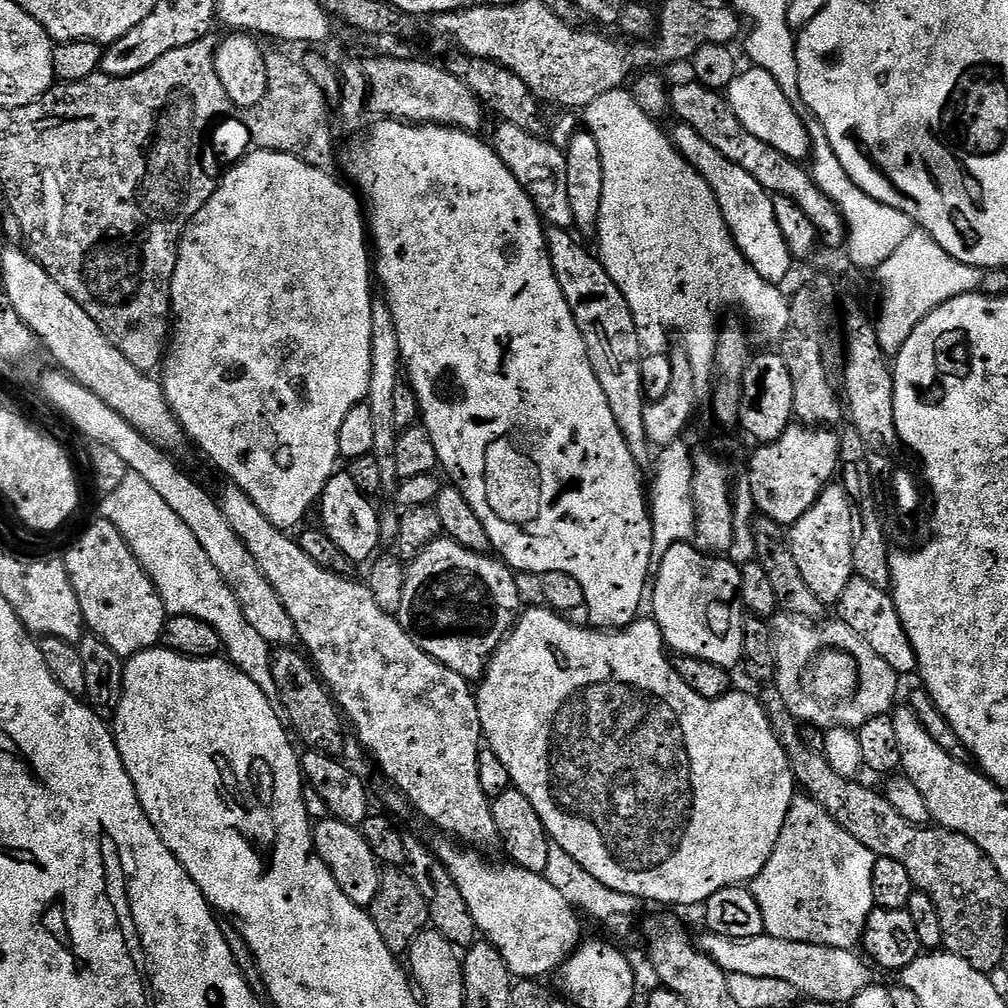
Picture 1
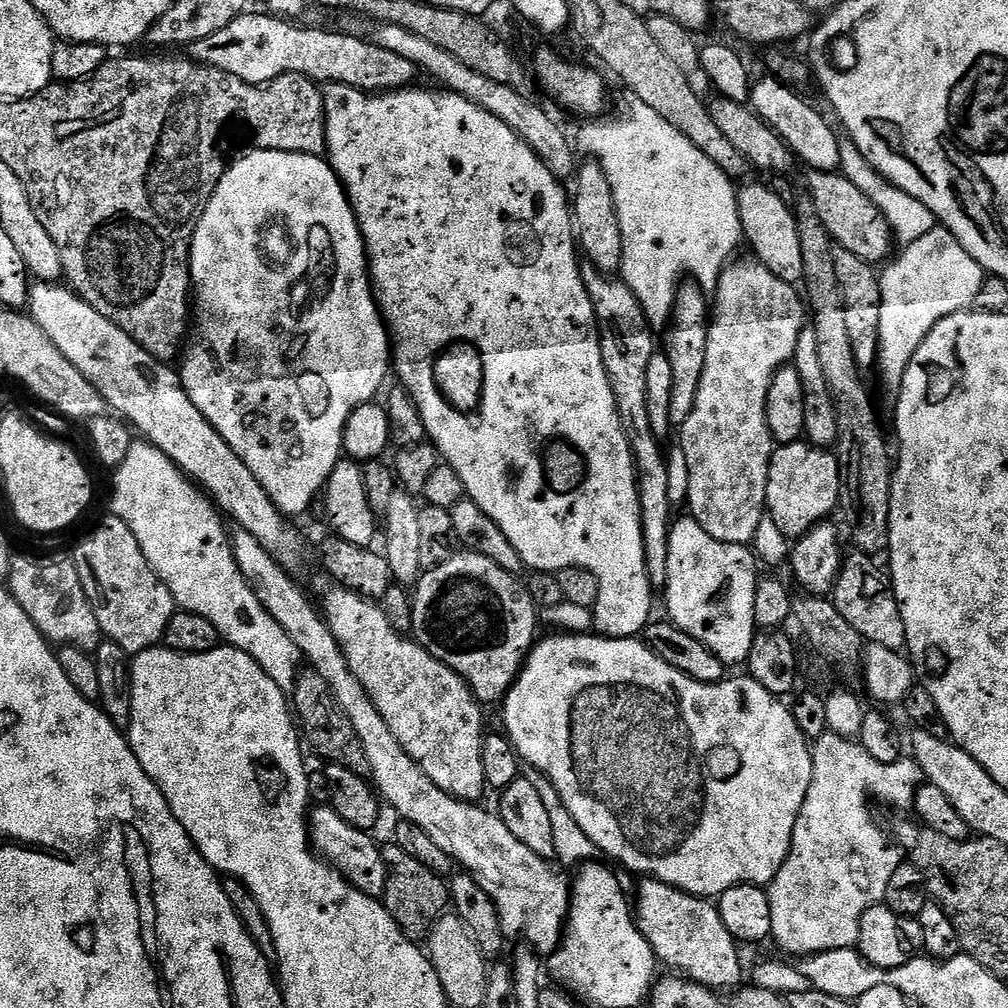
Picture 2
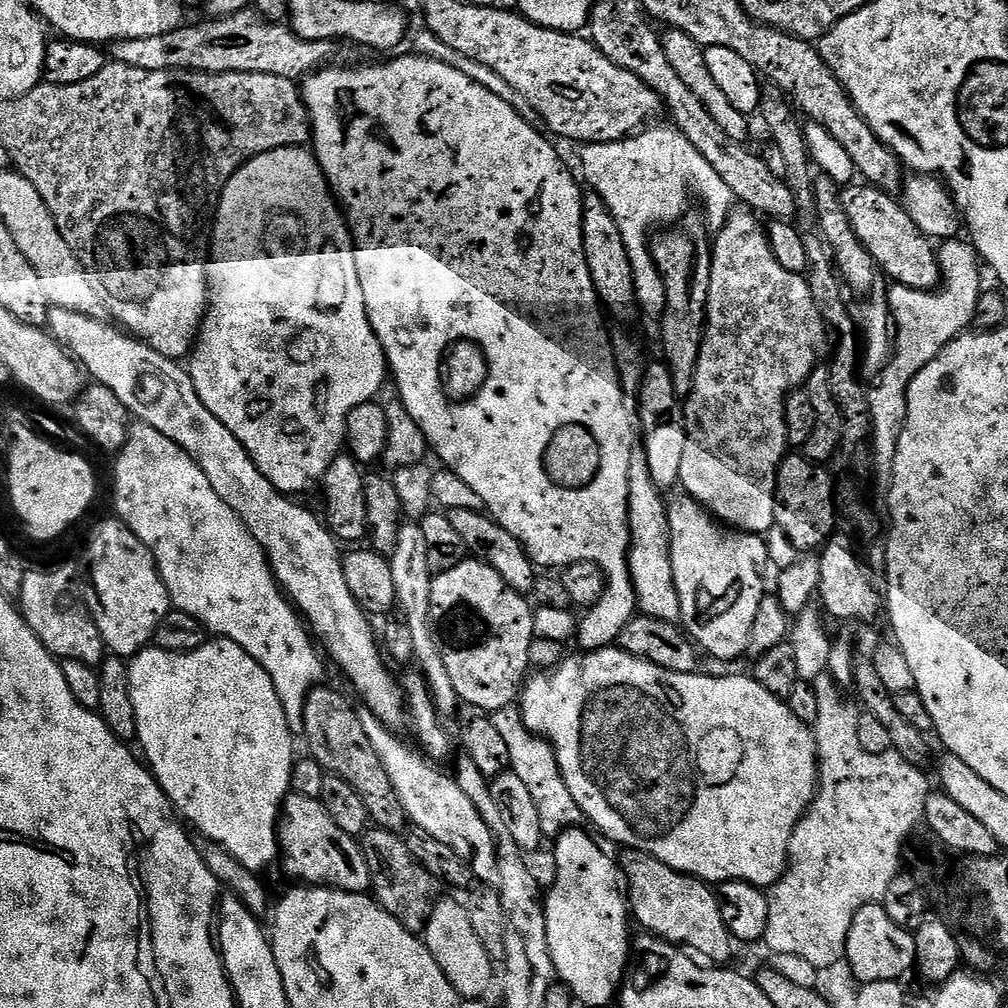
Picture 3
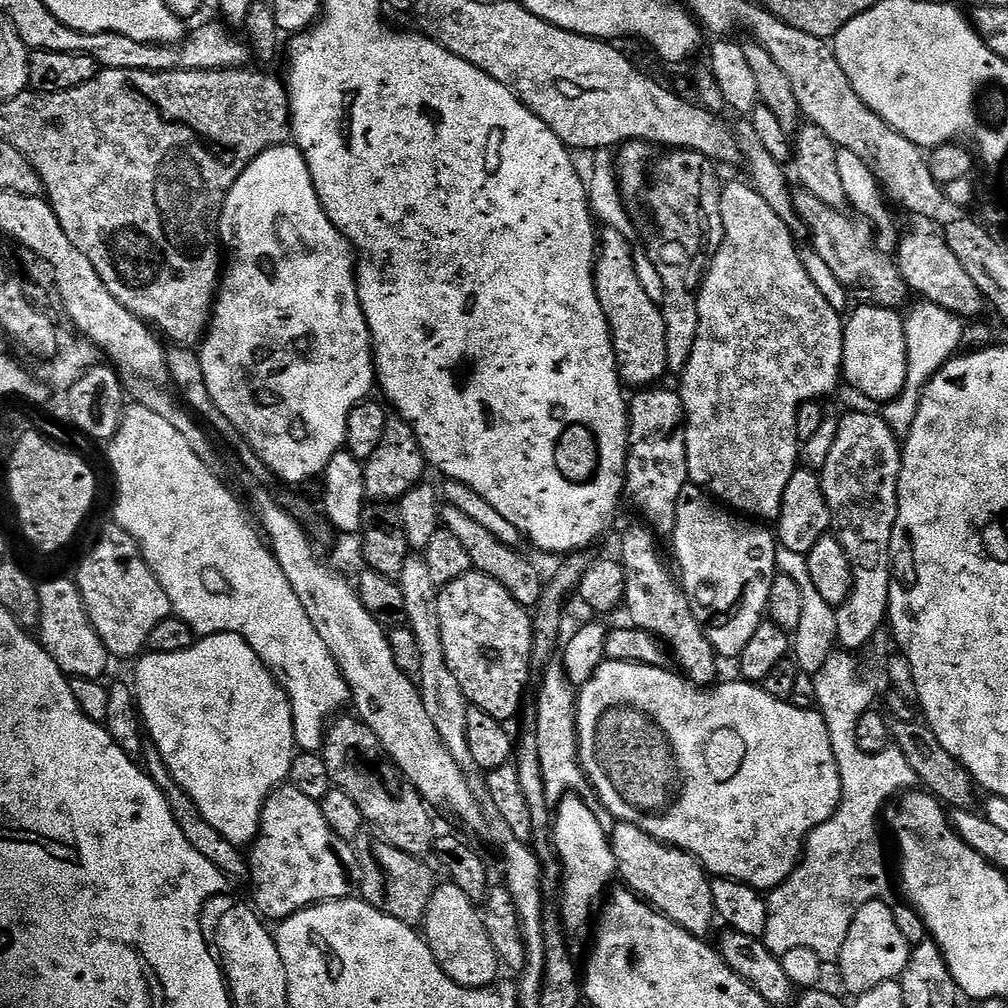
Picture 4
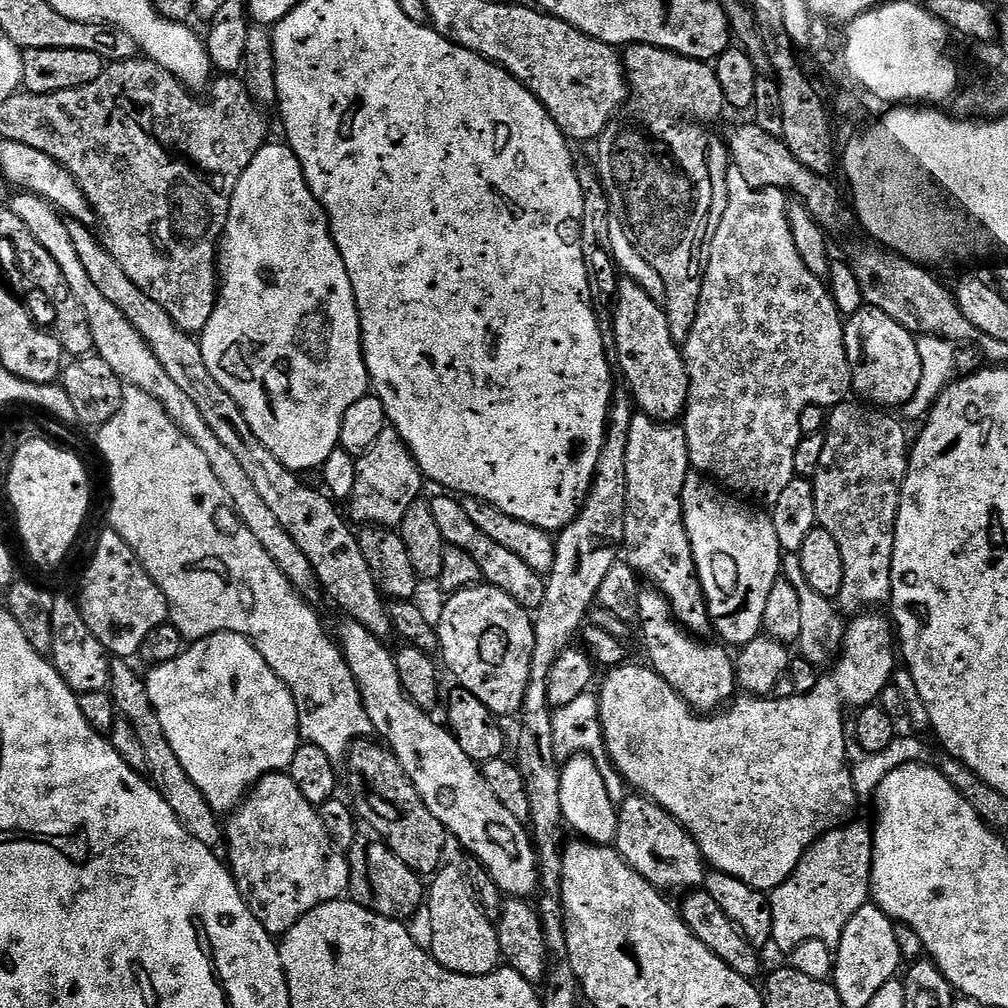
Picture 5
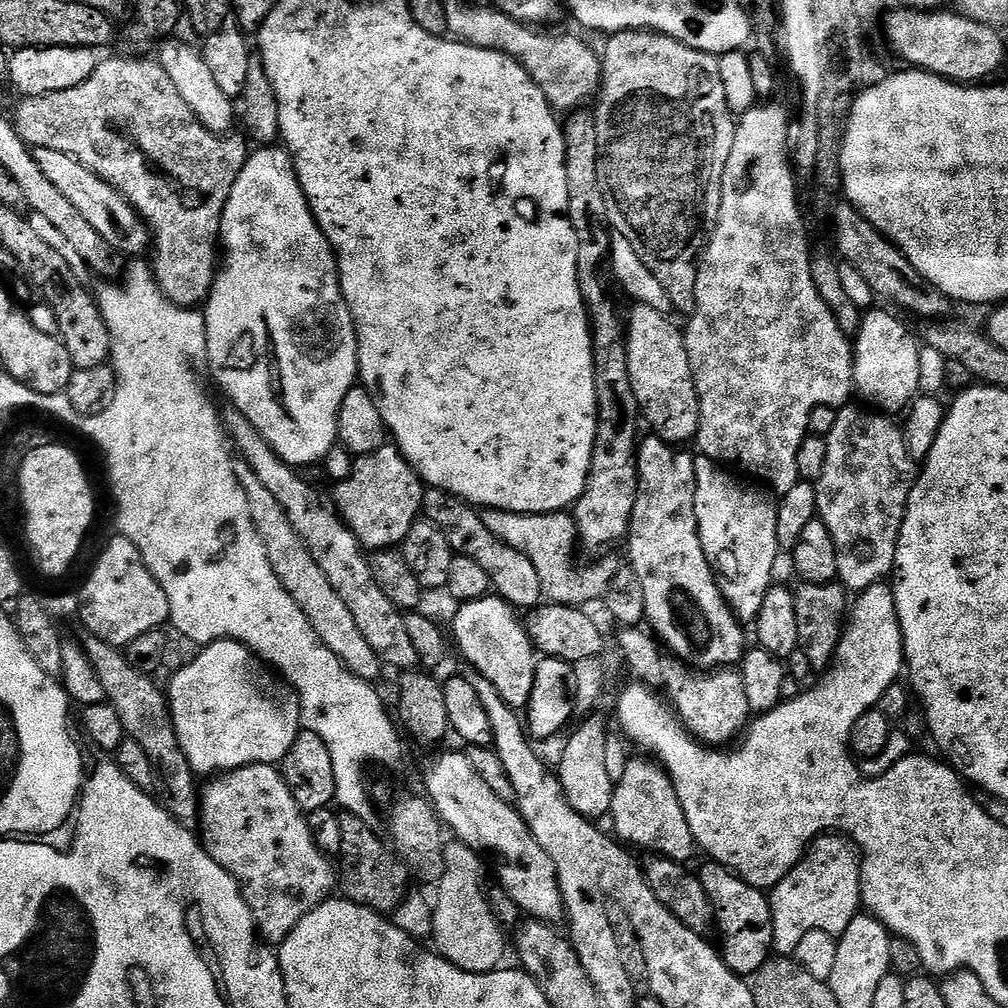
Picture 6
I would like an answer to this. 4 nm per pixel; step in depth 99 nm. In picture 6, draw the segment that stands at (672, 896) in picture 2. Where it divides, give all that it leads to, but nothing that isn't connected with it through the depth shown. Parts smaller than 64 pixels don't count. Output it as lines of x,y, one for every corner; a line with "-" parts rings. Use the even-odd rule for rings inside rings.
648,758
640,759
644,760
630,761
614,784
610,821
616,827
615,835
633,849
645,848
652,852
648,854
665,860
688,862
698,845
692,837
676,791
672,789
672,781
659,763

